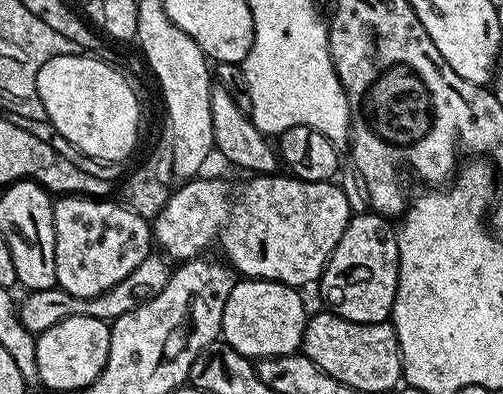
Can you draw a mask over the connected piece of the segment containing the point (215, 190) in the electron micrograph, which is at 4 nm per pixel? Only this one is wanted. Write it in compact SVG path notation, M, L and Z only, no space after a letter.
M288 173L280 174L253 174L245 178L248 179L245 183L238 184L232 195L228 195L228 183L224 179L193 177L181 182L180 188L169 194L166 205L156 214L151 224L155 246L161 247L159 250L169 260L187 261L207 252L204 251L207 247L217 243L224 250L223 258L241 276L269 279L297 289L304 289L307 283L315 284L324 274L324 266L352 218L354 208L348 204L347 193L342 188L335 187L335 182L302 181Z

